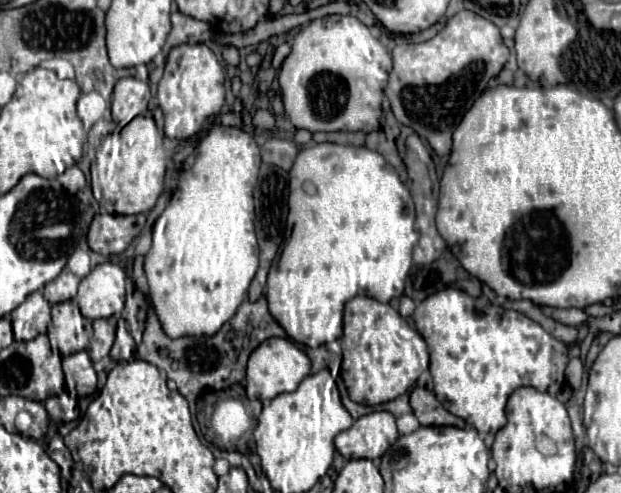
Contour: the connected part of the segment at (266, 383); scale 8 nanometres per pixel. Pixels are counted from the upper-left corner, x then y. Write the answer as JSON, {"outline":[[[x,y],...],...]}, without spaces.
{"outline":[[[272,337],[254,349],[248,361],[248,375],[246,375],[246,393],[248,399],[260,399],[260,401],[270,401],[280,393],[296,391],[300,381],[310,375],[310,359],[308,355],[298,349],[292,341]]]}

